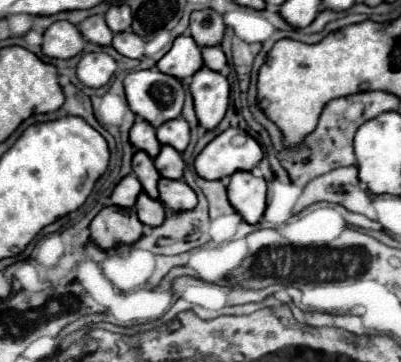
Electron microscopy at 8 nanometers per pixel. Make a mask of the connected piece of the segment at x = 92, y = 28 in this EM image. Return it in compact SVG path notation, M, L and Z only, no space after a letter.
M91 16L91 18L83 20L77 28L83 34L83 38L91 44L97 44L97 46L109 46L111 44L113 32L107 28L103 16Z

